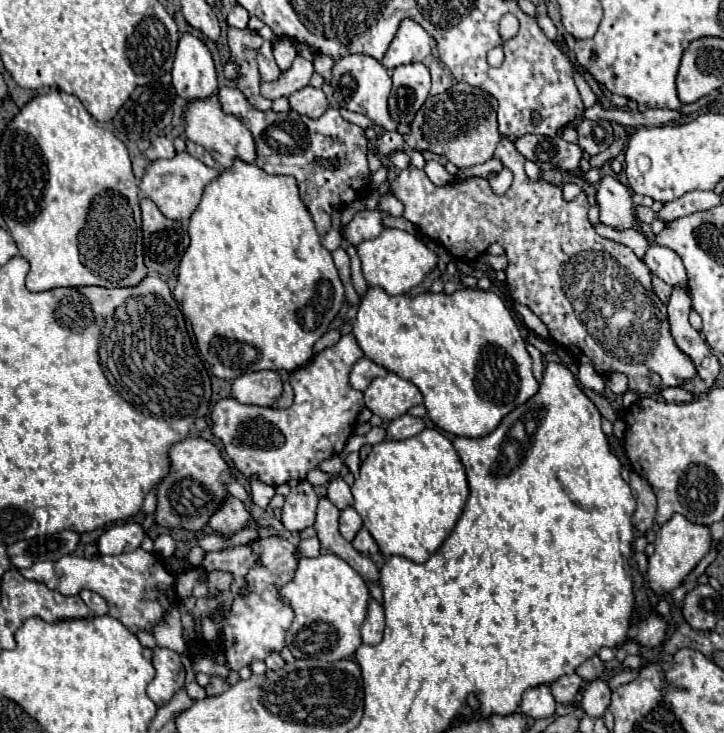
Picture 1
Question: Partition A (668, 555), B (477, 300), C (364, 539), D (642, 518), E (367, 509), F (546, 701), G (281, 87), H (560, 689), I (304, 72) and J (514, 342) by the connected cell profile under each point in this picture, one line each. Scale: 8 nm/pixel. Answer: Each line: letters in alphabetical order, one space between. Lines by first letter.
A
B J
C
D
E
F
G I
H

